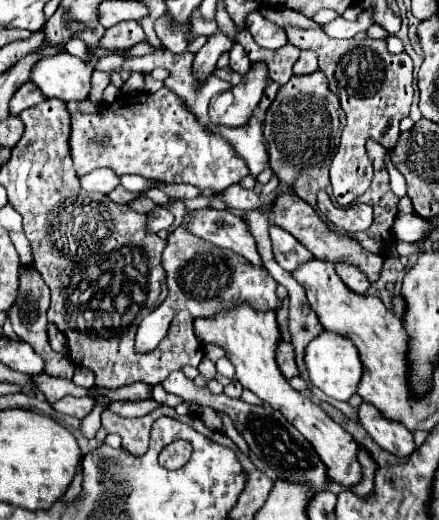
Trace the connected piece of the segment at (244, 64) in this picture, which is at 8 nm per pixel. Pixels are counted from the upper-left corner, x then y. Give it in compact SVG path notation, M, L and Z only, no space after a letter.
M235 43L235 45L233 45L233 49L229 51L229 57L231 57L229 67L231 67L233 71L237 71L237 73L241 73L241 75L249 71L251 61L249 61L249 57L247 57L245 49L243 49L239 43Z

